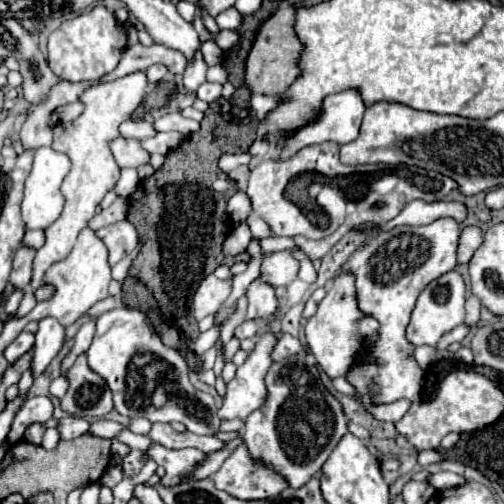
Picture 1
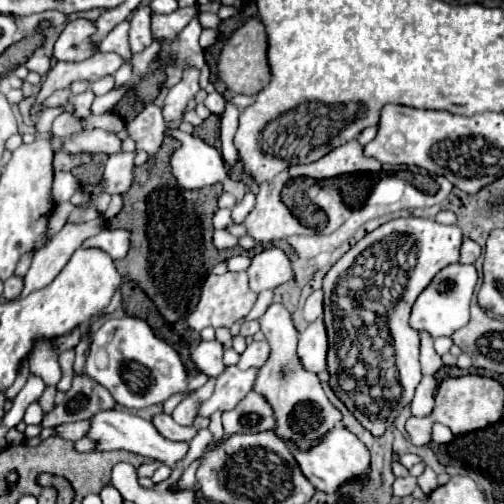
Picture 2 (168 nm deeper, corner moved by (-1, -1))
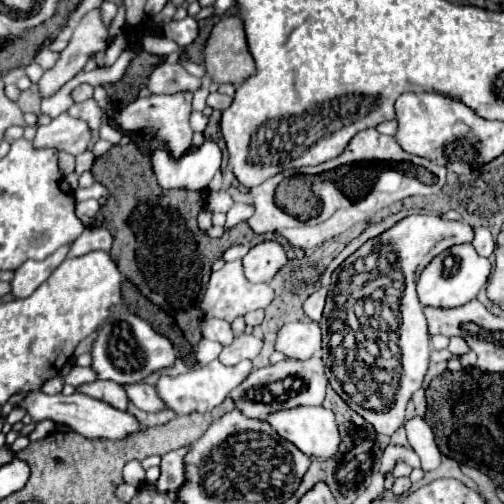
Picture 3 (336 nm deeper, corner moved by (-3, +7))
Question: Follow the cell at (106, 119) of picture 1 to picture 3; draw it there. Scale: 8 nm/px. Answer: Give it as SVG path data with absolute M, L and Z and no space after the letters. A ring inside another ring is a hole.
M63 246L45 260L27 260L27 262L23 262L15 270L15 278L11 280L13 298L31 296L49 278L49 274L65 260L67 252L69 252L69 246Z

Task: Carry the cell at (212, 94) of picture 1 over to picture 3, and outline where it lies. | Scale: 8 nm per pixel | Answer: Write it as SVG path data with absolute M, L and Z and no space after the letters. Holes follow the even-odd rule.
M211 92L211 94L207 96L207 106L215 108L215 110L225 110L225 108L229 108L231 102L233 102L231 96L223 96L223 94L219 94L219 92Z

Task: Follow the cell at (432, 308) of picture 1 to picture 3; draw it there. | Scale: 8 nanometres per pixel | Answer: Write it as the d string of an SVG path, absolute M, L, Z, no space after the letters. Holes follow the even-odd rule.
M457 244L435 256L427 268L421 272L417 280L417 294L423 306L441 306L441 308L457 308L471 302L477 292L485 286L491 274L491 262L477 254L471 244Z

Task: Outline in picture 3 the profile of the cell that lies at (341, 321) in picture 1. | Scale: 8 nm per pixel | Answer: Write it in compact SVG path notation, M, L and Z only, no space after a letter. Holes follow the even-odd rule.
M293 322L285 324L275 342L275 350L289 358L309 360L321 352L321 328L315 322Z

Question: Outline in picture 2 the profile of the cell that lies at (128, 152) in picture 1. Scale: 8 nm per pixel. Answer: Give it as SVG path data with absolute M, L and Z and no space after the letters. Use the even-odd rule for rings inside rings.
M81 130L63 142L65 152L103 152L107 156L119 154L123 140L105 130Z

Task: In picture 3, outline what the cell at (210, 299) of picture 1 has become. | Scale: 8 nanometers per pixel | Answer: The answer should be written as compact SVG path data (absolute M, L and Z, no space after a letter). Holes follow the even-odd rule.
M233 260L227 262L221 270L211 274L211 280L207 284L207 292L201 300L201 312L205 316L213 316L213 318L221 318L227 322L233 322L237 316L245 316L247 312L259 310L259 308L267 308L273 300L273 290L269 284L253 284L245 278L243 274L243 264L241 260Z

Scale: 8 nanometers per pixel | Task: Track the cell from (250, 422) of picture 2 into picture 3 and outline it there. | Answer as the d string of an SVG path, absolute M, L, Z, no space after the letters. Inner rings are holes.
M313 356L307 362L297 362L289 358L275 366L265 366L257 372L251 372L229 396L235 400L237 408L243 408L243 414L247 418L265 420L267 414L277 410L289 410L295 406L321 406L325 390L327 390L325 366L319 356Z

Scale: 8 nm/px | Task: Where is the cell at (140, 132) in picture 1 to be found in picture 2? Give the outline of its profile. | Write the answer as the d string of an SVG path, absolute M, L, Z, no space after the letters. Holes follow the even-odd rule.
M113 112L101 114L101 116L89 116L89 118L83 120L83 126L91 128L91 130L93 128L101 128L101 130L115 132L115 134L119 134L121 130L125 130L125 122L117 114L113 114Z

